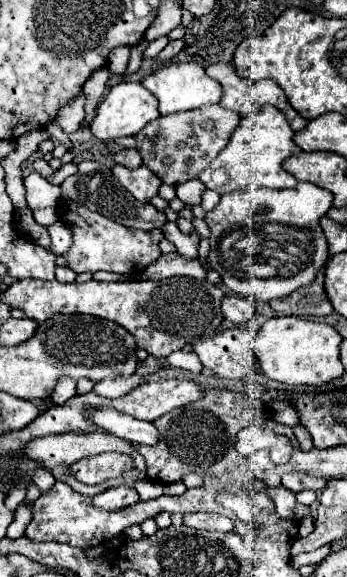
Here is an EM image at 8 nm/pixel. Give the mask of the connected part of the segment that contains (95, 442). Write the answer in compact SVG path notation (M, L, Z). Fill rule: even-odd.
M66 432L66 434L56 434L56 436L44 436L44 438L36 438L32 440L28 446L26 446L26 454L30 458L36 458L40 462L44 462L44 466L48 466L48 470L54 474L56 480L66 480L76 492L82 492L82 494L88 494L88 496L96 496L98 492L104 492L104 490L119 485L130 486L134 488L136 482L144 482L148 480L146 476L146 460L142 458L140 452L134 450L134 444L128 442L128 440L122 440L122 438L116 438L114 434L110 432L90 432L90 434L80 434L80 432ZM110 450L116 450L116 452L128 452L134 462L136 462L136 470L134 472L128 472L124 474L120 479L107 480L102 484L88 485L78 482L74 476L70 476L68 472L68 466L86 458L86 456L92 456L92 454L100 454L100 452L110 452Z

